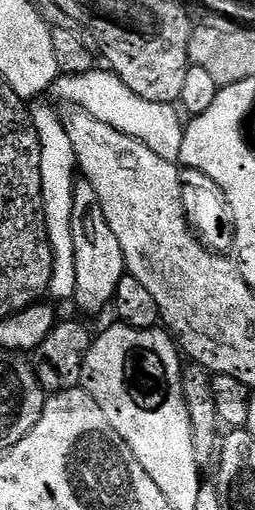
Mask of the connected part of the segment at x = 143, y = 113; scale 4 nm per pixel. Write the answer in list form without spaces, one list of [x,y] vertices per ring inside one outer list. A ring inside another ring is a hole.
[[[95,70],[75,76],[62,74],[54,81],[52,92],[60,99],[67,100],[67,105],[83,108],[88,114],[92,114],[92,118],[100,118],[100,122],[120,130],[120,134],[128,134],[144,142],[144,146],[156,150],[160,158],[178,160],[184,131],[184,120],[178,117],[179,109],[172,104],[148,102],[148,98],[140,98],[140,94],[132,94],[132,90],[124,86],[124,82],[115,72]]]

